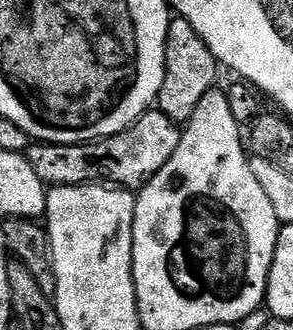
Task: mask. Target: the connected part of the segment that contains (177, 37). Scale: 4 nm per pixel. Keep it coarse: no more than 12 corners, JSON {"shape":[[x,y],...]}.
{"shape":[[174,17],[156,109],[184,124],[214,89],[216,56]]}

